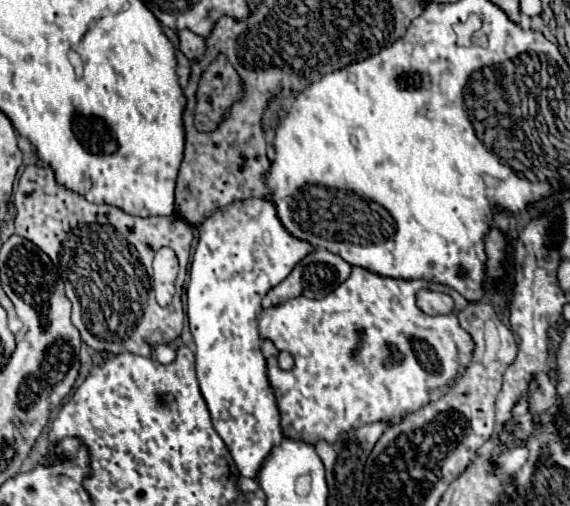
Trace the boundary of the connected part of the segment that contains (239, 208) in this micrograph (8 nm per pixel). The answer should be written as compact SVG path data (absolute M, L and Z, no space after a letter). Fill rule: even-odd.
M245 199L227 207L227 211L217 211L211 219L199 225L199 245L191 263L191 281L187 287L187 317L193 341L197 345L197 379L201 393L211 413L211 421L223 443L227 445L239 473L249 479L257 479L257 473L271 453L283 441L279 425L279 409L275 395L267 381L265 357L261 353L261 337L257 329L257 309L261 309L261 299L267 291L279 285L291 269L309 253L313 245L293 237L277 217L275 203L269 199Z

